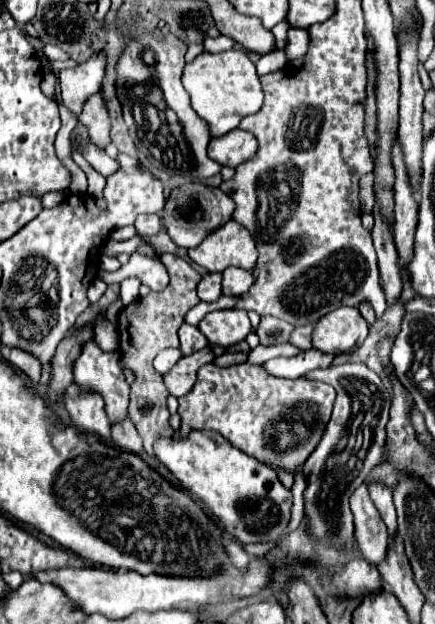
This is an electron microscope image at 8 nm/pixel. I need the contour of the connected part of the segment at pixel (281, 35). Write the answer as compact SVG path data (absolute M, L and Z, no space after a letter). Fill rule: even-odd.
M283 19L281 23L277 23L271 33L275 35L275 43L277 43L277 49L283 49L285 43L287 43L287 31L289 31L289 23Z

